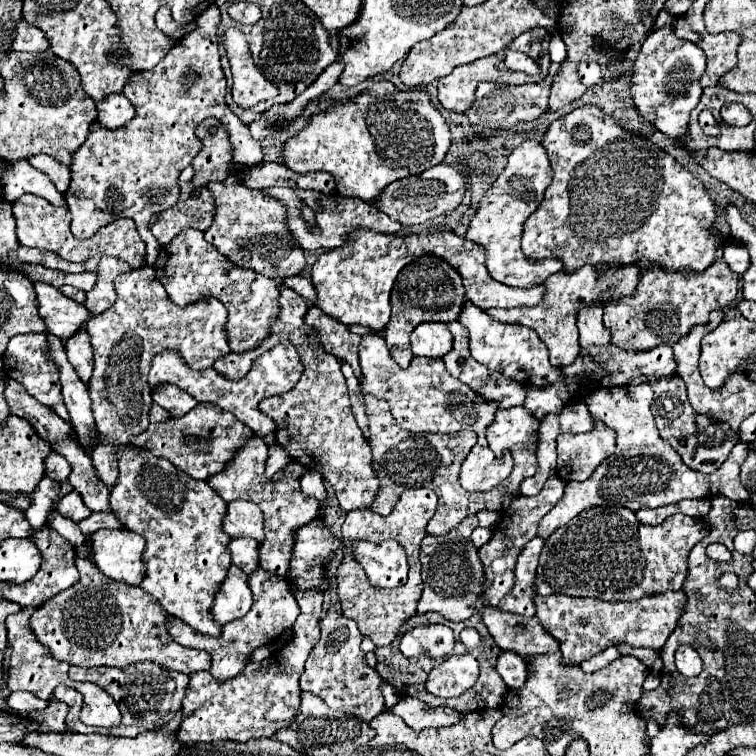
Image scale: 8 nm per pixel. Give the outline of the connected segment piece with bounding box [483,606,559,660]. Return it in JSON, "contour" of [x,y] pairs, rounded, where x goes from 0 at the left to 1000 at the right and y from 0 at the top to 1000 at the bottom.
{"contour":[[[644,802],[639,807],[639,825],[647,831],[647,839],[663,860],[684,862],[692,873],[739,860],[739,849],[726,841],[708,817],[681,815],[673,810],[665,812],[663,807]]]}

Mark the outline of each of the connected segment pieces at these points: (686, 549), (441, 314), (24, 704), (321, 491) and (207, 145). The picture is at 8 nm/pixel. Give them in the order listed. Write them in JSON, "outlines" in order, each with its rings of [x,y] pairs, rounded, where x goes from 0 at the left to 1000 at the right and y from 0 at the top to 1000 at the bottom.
{"outlines":[[[[816,669],[779,672],[755,693],[721,714],[708,757],[708,780],[716,788],[750,786],[792,794],[843,794],[869,783],[903,778],[909,735],[930,709],[938,709],[935,688],[893,680],[872,696],[845,693],[840,677]]],[[[560,339],[549,349],[536,352],[525,365],[525,373],[517,386],[520,413],[509,434],[509,452],[520,476],[530,487],[538,487],[546,476],[541,444],[549,437],[549,431],[565,423],[597,423],[597,426],[604,423],[612,407],[612,397],[615,397],[615,384],[610,376],[610,365],[589,344],[575,339]]],[[[20,914],[9,923],[9,931],[15,939],[21,942],[40,942],[54,939],[62,935],[63,927],[44,921],[44,918],[33,914]]],[[[406,622],[398,630],[398,648],[414,659],[419,659],[425,664],[425,672],[430,667],[430,643],[427,643],[427,630],[422,624],[411,624]]],[[[282,159],[266,161],[263,169],[258,169],[258,177],[263,180],[263,185],[269,185],[269,198],[261,206],[261,225],[255,233],[255,241],[261,246],[271,246],[284,238],[298,238],[311,220],[300,172],[290,167],[290,175],[279,180],[274,175],[276,167],[282,167]]]]}

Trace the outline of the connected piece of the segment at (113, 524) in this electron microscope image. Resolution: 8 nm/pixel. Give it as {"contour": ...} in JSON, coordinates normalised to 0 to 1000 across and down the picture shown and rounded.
{"contour":[[[128,677],[128,680],[120,680],[118,685],[107,688],[104,698],[112,709],[120,709],[123,704],[128,704],[134,698],[163,698],[163,696],[157,693],[157,688],[149,677]]]}

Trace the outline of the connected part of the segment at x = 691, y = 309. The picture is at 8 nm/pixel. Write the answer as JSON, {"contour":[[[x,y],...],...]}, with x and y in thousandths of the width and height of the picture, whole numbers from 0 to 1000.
{"contour":[[[948,341],[933,360],[919,365],[880,365],[877,354],[858,344],[845,344],[843,352],[851,352],[851,365],[845,368],[840,392],[821,392],[798,407],[798,426],[808,437],[808,452],[827,463],[861,463],[872,455],[890,458],[917,431],[938,429],[938,415],[967,405],[975,392],[978,362],[956,341]]]}

